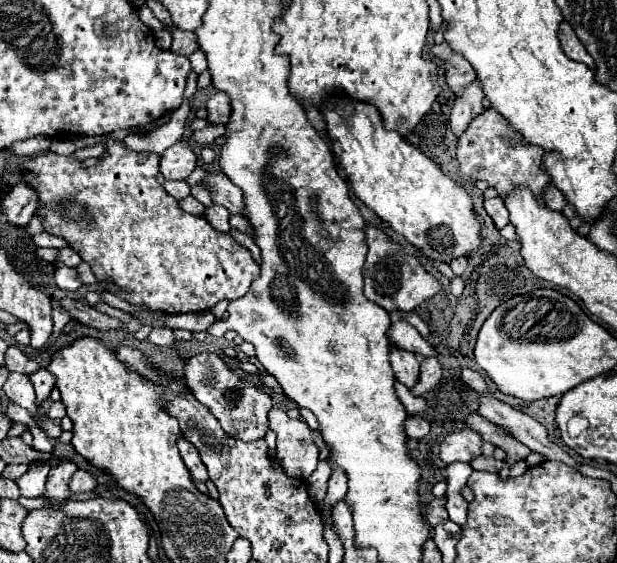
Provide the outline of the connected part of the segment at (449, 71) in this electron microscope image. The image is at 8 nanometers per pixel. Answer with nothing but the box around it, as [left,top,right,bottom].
[429,43,475,97]

